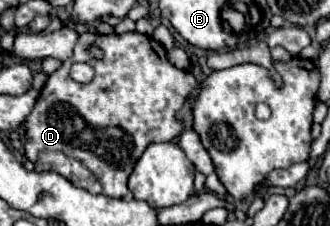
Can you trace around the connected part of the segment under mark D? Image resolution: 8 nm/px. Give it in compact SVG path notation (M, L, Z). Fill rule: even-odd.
M136 31L122 33L122 35L82 33L78 39L78 47L74 47L74 55L66 59L62 67L48 77L32 113L26 119L26 145L24 145L26 157L34 163L34 170L37 172L54 171L66 177L68 181L72 181L76 187L82 187L90 193L106 193L108 197L122 198L128 193L128 177L136 161L144 153L144 149L150 143L172 141L176 135L184 131L184 123L182 119L178 119L178 111L194 87L196 87L194 75L190 71L176 69L168 61L164 47L158 41L150 39L148 35L142 35ZM92 43L98 43L98 47L102 49L104 55L100 59L90 55ZM76 61L84 61L96 67L96 77L92 83L82 85L70 79L68 71L70 71L70 65Z

